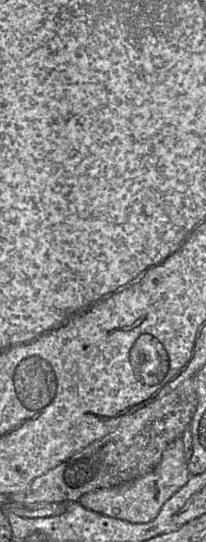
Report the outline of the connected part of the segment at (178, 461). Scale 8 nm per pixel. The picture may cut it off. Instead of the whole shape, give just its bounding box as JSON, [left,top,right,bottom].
[77,438,190,523]

